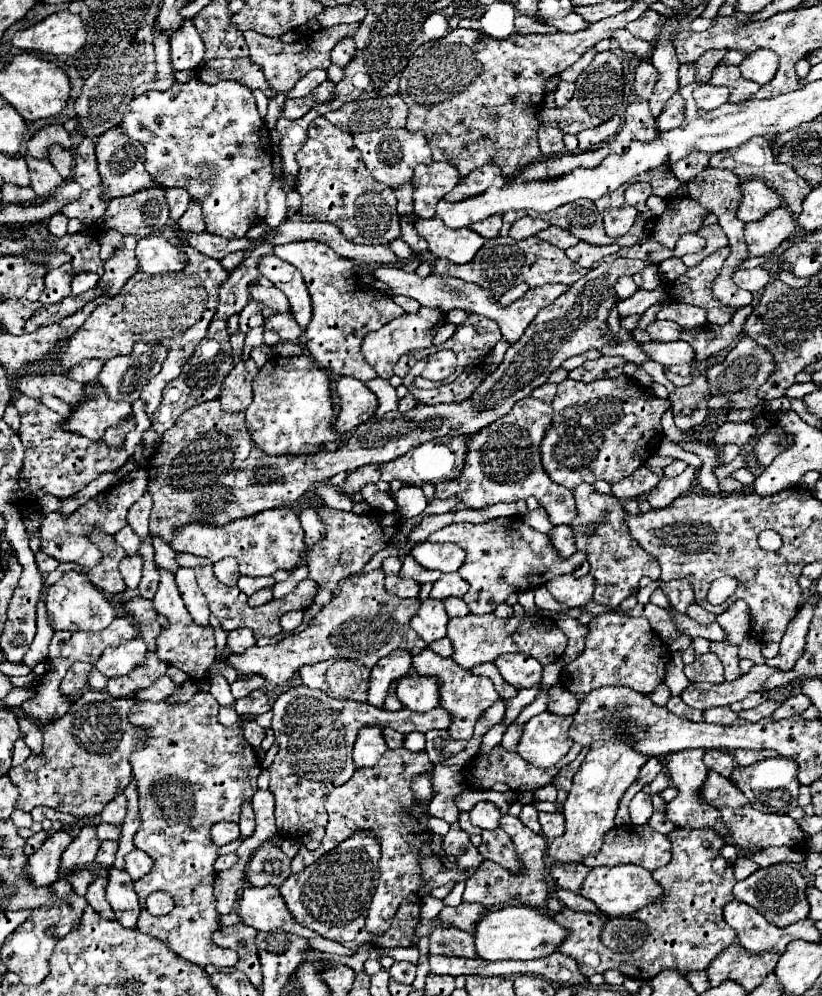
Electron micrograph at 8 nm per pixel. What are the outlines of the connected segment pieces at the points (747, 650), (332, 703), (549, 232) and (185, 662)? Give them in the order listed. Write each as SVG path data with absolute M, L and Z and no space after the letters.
M747 636L741 644L739 644L739 658L747 658L753 664L765 664L766 658L761 654L761 642L755 640L753 636Z
M303 684L283 692L273 702L271 712L271 728L275 730L275 740L279 742L281 750L267 770L271 774L269 790L275 794L277 834L283 840L297 840L315 826L327 826L325 798L333 788L349 782L355 774L351 752L363 726L389 726L401 734L409 734L415 730L427 732L433 728L447 728L451 724L449 712L443 708L433 708L423 714L409 710L387 712L367 702L335 700L325 692L307 688Z
M549 226L547 230L541 230L539 234L537 234L541 240L545 240L545 242L551 242L553 246L559 246L559 248L569 248L569 246L575 246L579 240L573 236L573 234L569 234L567 230L561 230L561 228L557 228L557 226Z
M159 570L161 574L161 582L159 582L159 590L153 598L153 608L169 618L169 626L163 628L163 632L157 638L157 654L161 660L165 660L167 664L173 664L177 668L181 668L183 672L187 672L195 682L205 680L207 678L207 670L215 660L215 638L213 638L213 628L201 628L193 622L191 614L187 612L177 584L175 584L175 574L169 570Z

